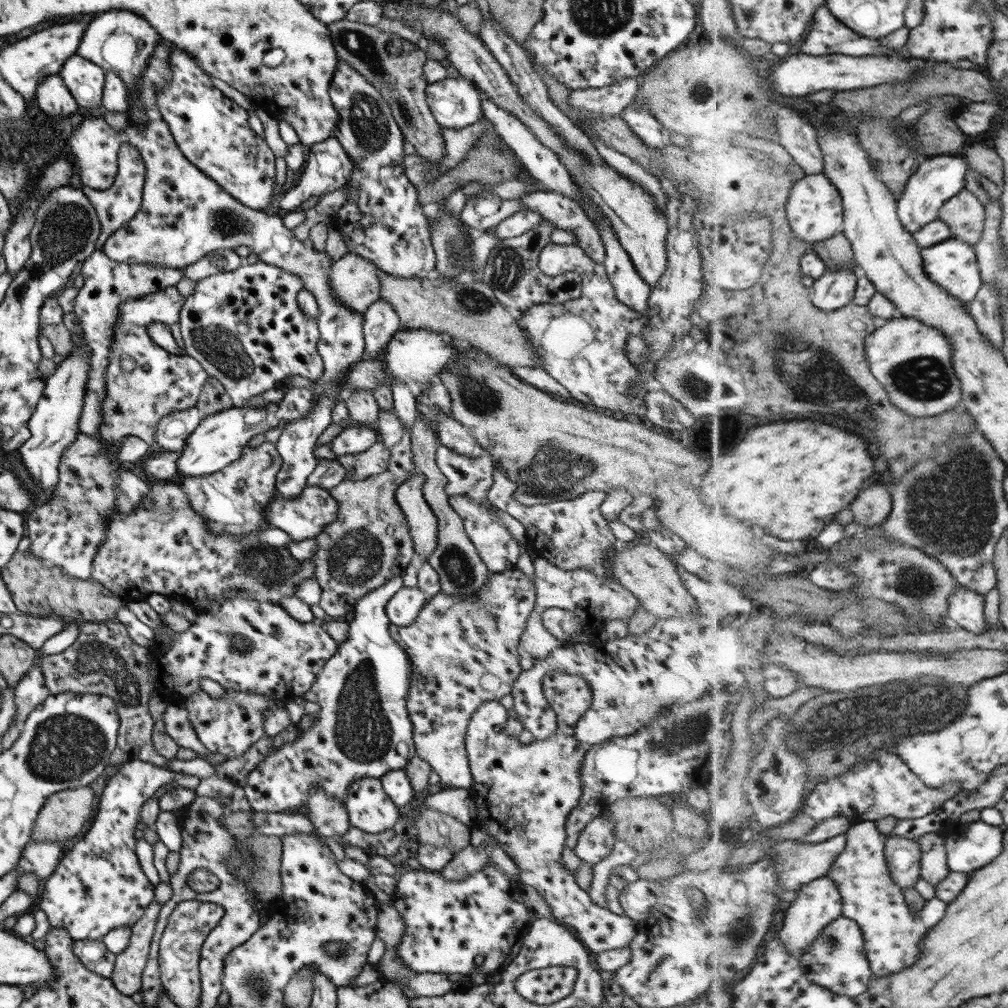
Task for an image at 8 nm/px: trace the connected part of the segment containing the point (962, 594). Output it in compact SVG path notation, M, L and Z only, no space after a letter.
M959 584L950 596L948 622L975 634L983 633L989 628L985 611L986 596Z

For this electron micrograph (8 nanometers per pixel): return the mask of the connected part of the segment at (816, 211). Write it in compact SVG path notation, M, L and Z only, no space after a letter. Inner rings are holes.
M824 172L814 175L805 174L794 182L786 211L792 229L808 244L809 248L816 242L827 240L844 230L842 193Z

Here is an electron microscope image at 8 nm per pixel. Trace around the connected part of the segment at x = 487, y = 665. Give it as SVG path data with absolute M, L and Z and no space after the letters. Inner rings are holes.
M512 569L499 574L487 575L485 584L474 594L472 599L464 601L457 595L448 595L445 593L437 593L427 598L423 603L421 610L417 613L416 619L409 625L399 627L397 634L393 636L393 640L403 649L407 655L410 671L409 671L409 686L408 695L406 698L407 716L412 724L412 741L414 742L415 754L421 760L427 762L431 770L439 778L439 785L444 788L453 786L455 788L462 788L468 790L471 785L471 774L469 773L469 762L466 757L466 750L464 749L464 733L468 725L470 716L479 708L480 704L489 702L490 700L499 700L502 696L510 694L512 684L515 682L517 675L521 671L519 665L520 654L518 653L518 642L529 613L534 609L534 600L536 592L533 583L521 571Z

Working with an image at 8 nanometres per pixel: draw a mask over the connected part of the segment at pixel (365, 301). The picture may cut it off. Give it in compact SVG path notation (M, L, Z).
M345 253L328 268L327 284L333 298L357 314L379 299L379 282L378 268L355 254Z

